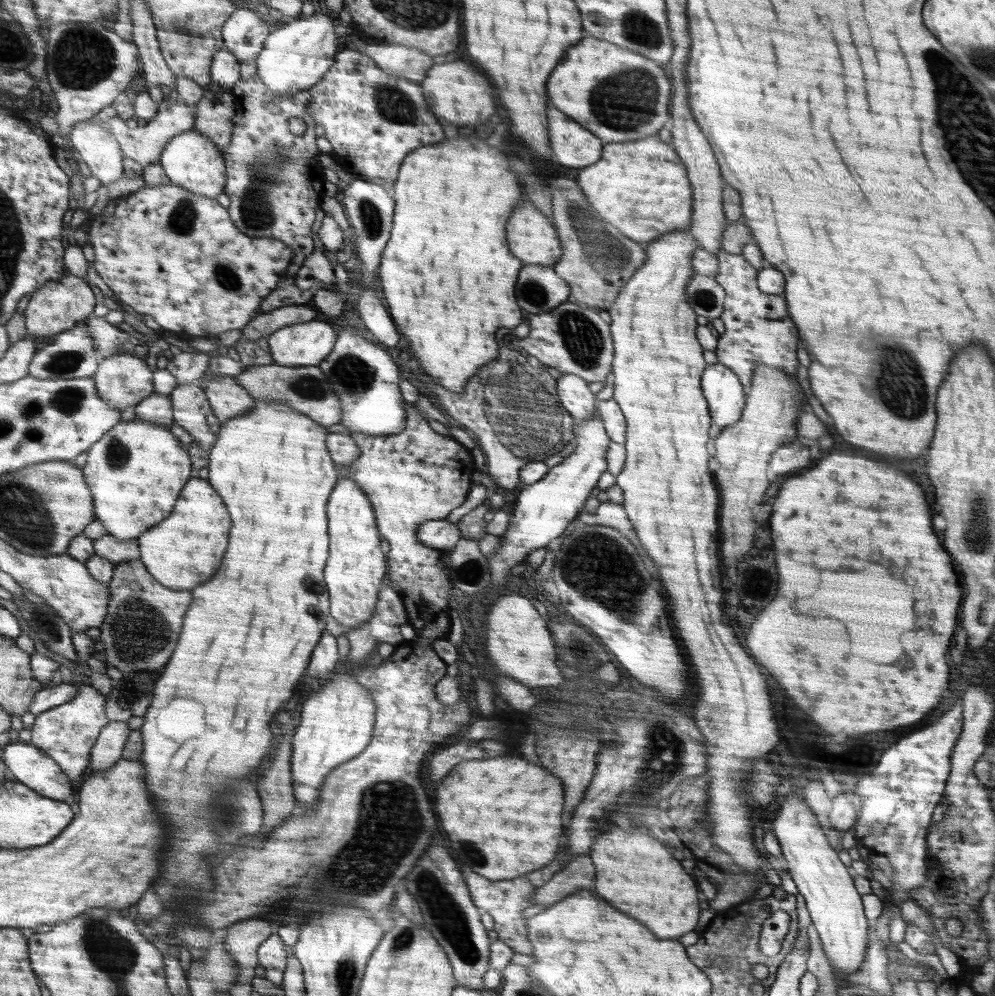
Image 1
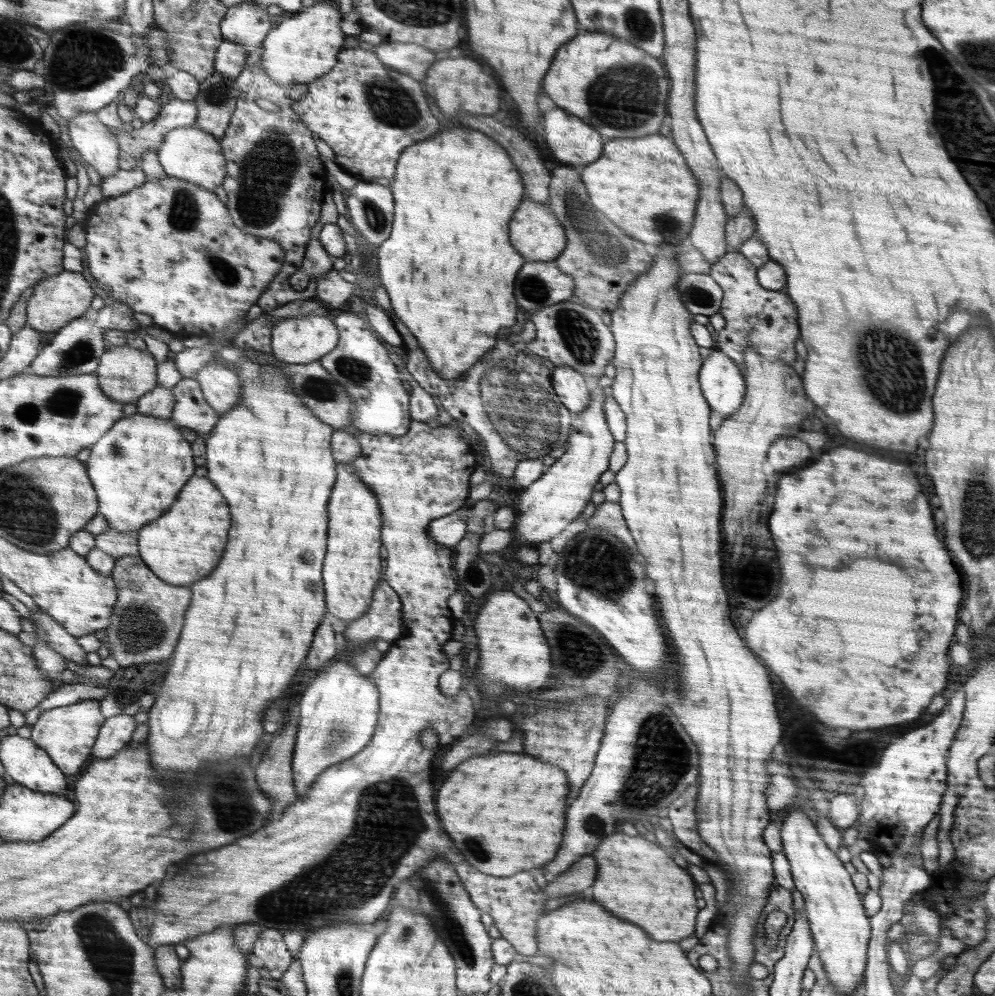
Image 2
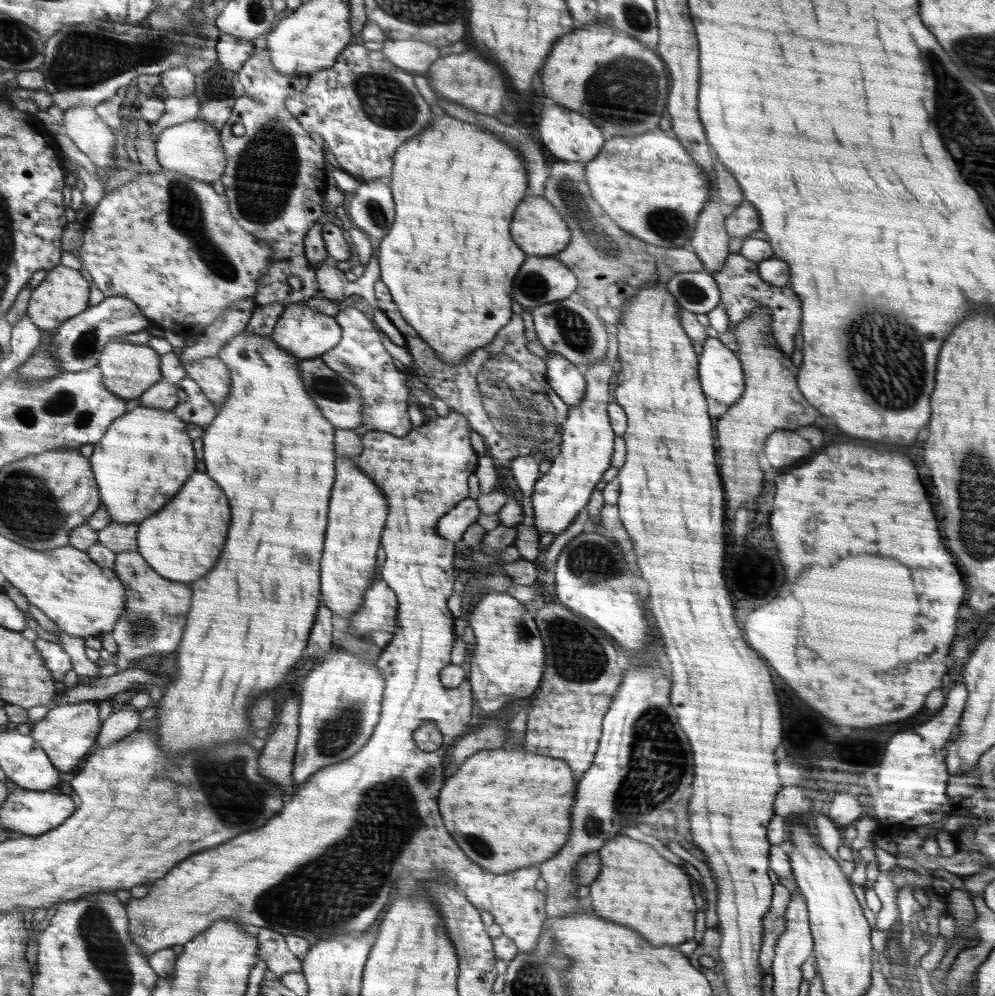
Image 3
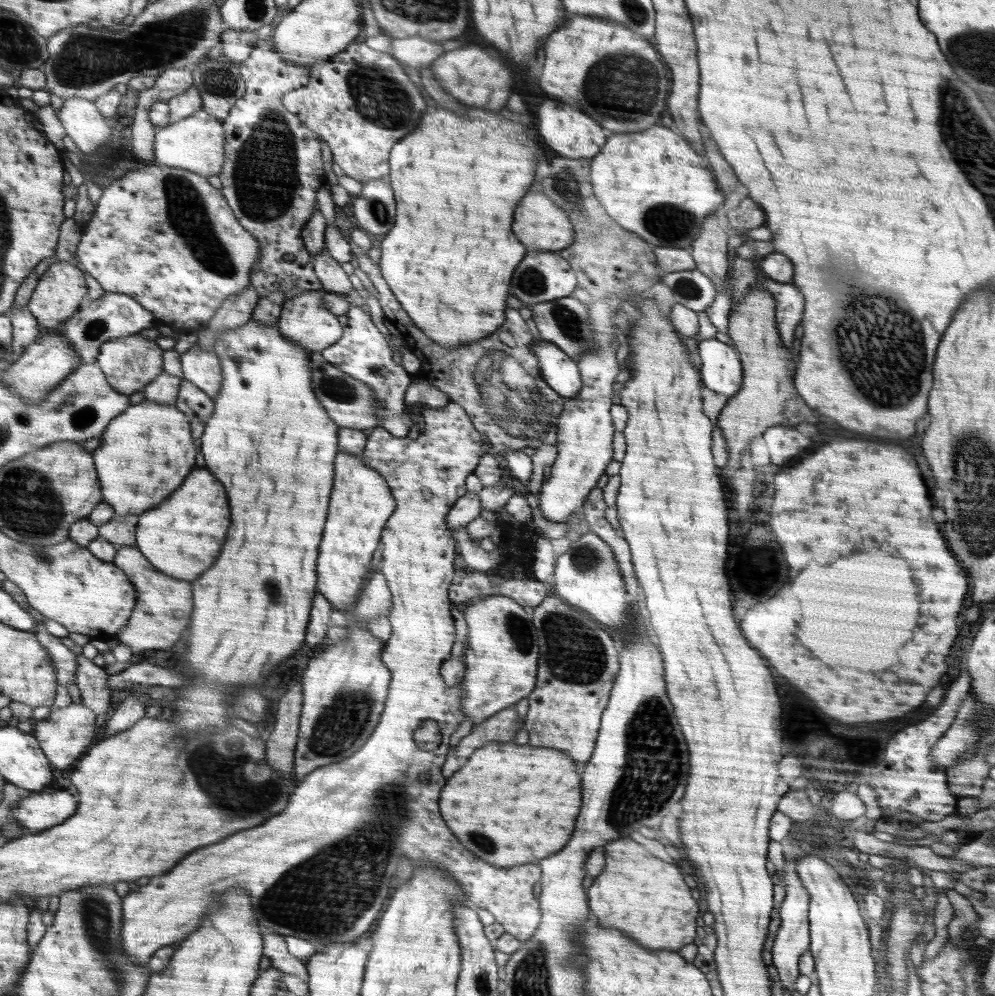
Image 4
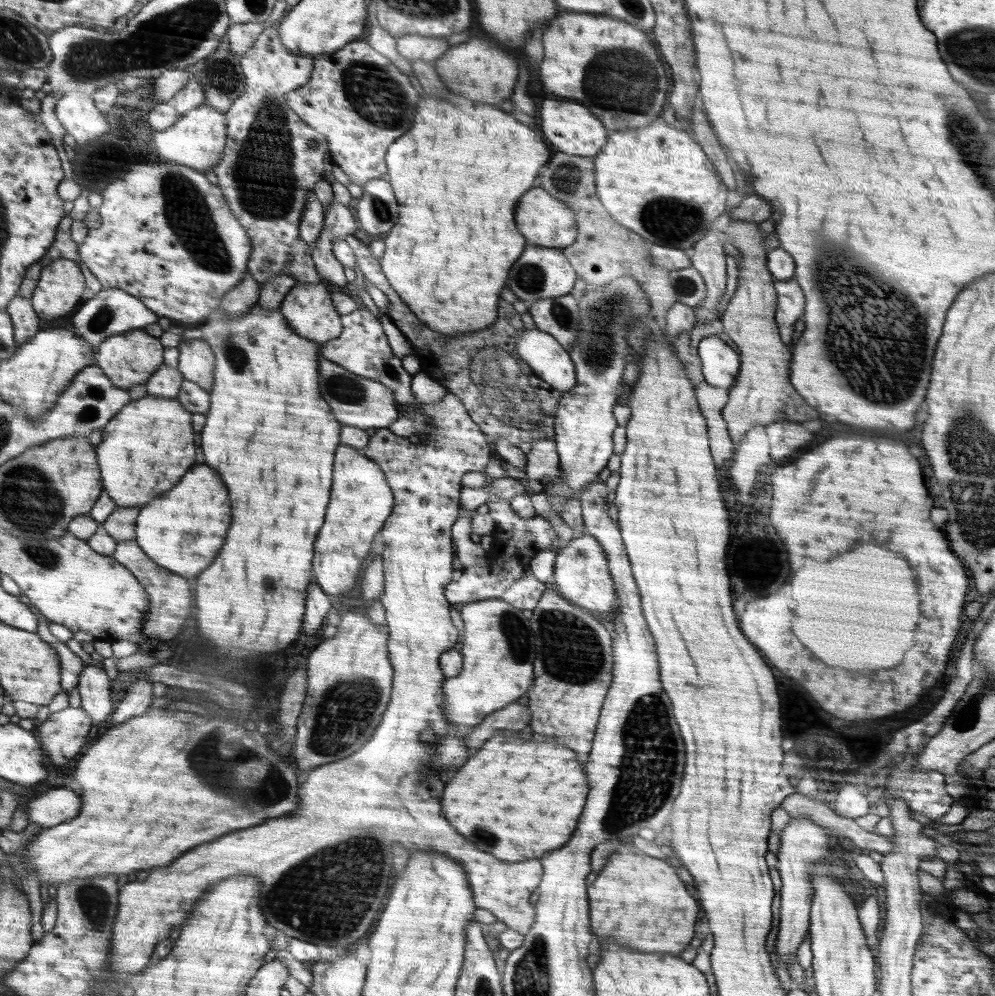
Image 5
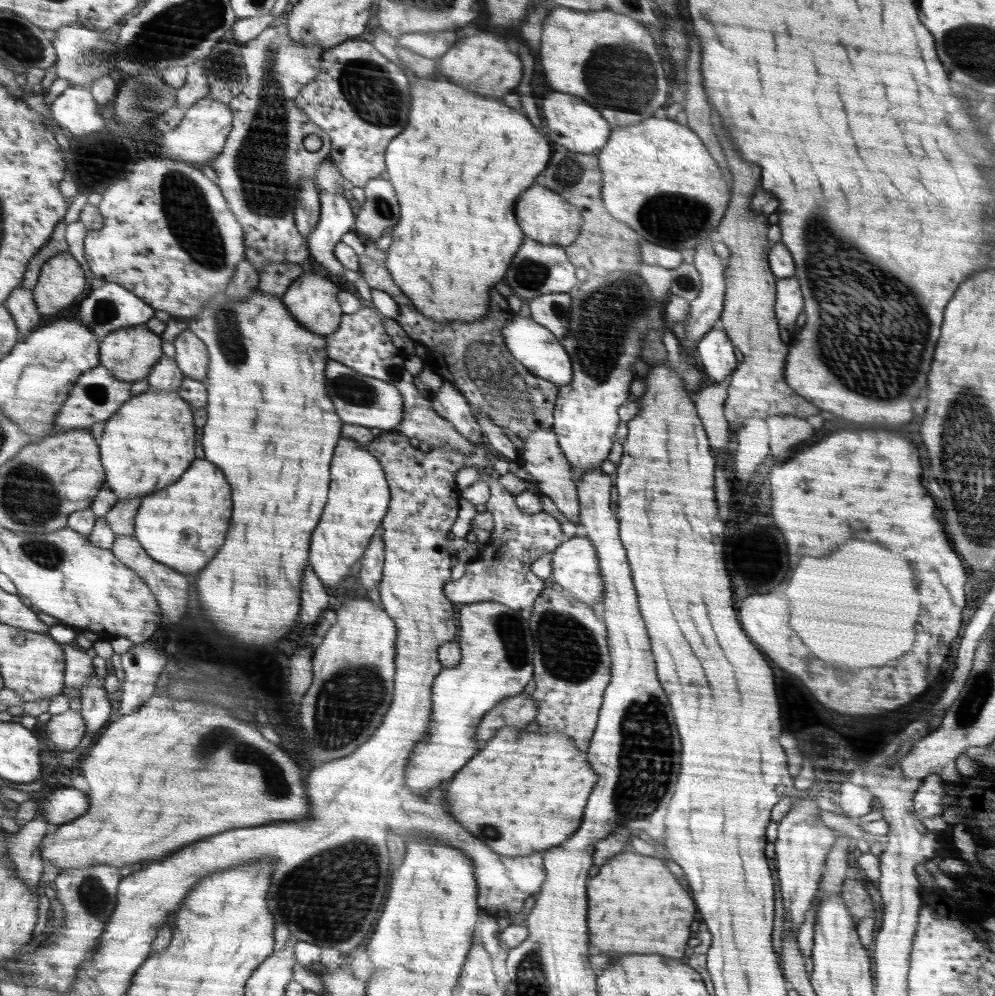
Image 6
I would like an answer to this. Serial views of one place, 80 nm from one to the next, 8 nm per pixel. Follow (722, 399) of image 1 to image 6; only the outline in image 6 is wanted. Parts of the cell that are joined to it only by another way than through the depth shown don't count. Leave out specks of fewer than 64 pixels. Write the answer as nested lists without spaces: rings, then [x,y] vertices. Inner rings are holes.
[[[711,329],[700,340],[695,348],[701,360],[701,370],[716,383],[727,383],[728,378],[735,371],[736,361],[735,345],[726,331]]]

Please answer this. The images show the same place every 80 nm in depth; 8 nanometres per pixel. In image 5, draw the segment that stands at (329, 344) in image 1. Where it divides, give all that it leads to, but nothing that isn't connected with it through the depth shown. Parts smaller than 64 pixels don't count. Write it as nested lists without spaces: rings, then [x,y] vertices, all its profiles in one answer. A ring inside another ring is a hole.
[[[324,281],[316,284],[296,284],[284,298],[279,310],[294,332],[323,345],[329,340],[339,338],[343,332],[342,315],[335,309],[331,299],[333,290],[333,287]]]

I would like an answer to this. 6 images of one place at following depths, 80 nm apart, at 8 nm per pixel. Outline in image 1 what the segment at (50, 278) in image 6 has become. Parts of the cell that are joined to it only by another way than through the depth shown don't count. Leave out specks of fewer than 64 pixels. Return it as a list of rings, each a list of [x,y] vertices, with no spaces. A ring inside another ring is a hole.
[[[71,274],[63,276],[60,280],[51,280],[30,297],[23,314],[27,334],[38,338],[40,342],[48,341],[84,320],[94,310],[94,302],[96,298],[82,277]]]

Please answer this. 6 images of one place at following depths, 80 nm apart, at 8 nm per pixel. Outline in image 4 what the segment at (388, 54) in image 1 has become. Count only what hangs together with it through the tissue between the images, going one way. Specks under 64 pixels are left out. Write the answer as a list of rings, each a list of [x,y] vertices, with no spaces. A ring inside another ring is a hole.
[[[412,36],[404,40],[394,39],[390,54],[401,64],[412,68],[429,68],[430,62],[434,62],[445,53],[446,46],[440,42],[430,42],[421,36]]]

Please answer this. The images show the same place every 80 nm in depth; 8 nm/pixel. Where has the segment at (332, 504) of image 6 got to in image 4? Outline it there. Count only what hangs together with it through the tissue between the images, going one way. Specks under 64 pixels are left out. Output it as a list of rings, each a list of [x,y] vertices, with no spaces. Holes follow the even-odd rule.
[[[340,452],[336,456],[336,492],[332,492],[332,516],[328,516],[328,532],[324,532],[324,544],[320,544],[320,594],[332,604],[334,610],[346,610],[356,602],[354,594],[362,588],[364,578],[372,568],[372,554],[380,542],[380,532],[386,520],[394,514],[397,504],[382,473],[372,470],[371,465],[360,462],[352,454]]]

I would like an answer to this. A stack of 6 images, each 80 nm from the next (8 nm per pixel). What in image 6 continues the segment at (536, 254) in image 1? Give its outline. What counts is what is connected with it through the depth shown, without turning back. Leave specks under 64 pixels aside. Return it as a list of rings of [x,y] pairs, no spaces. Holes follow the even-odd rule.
[[[542,186],[528,188],[528,192],[524,192],[524,200],[518,200],[516,212],[520,212],[520,228],[528,232],[528,238],[544,245],[560,244],[567,248],[568,244],[574,243],[582,224],[582,216],[575,205],[555,190],[548,190]]]

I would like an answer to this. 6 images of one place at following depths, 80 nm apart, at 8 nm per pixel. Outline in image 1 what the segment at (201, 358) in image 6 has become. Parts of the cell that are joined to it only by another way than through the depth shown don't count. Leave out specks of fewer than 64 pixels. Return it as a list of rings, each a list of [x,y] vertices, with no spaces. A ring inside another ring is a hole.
[[[221,374],[215,378],[207,378],[204,392],[213,413],[221,423],[255,408],[254,398],[246,393],[246,389],[240,386],[234,376]]]

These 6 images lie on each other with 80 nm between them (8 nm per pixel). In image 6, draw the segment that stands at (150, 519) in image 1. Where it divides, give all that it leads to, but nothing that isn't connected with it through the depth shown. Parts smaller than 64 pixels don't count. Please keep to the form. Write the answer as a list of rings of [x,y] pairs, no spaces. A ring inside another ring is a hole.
[[[163,390],[147,391],[133,396],[132,400],[112,416],[112,420],[104,423],[104,431],[100,438],[99,448],[103,468],[107,471],[107,485],[118,499],[120,498],[144,498],[146,494],[158,492],[170,484],[174,484],[190,466],[194,458],[194,416],[190,410],[190,404],[181,397],[178,392],[164,392]]]

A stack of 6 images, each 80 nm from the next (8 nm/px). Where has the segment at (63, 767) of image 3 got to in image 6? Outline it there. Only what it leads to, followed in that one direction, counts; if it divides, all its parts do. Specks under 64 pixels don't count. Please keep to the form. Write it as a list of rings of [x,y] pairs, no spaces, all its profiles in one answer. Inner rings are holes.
[[[72,709],[59,715],[52,715],[50,720],[43,724],[43,727],[48,732],[51,748],[61,750],[61,752],[74,750],[87,731],[82,712]]]

